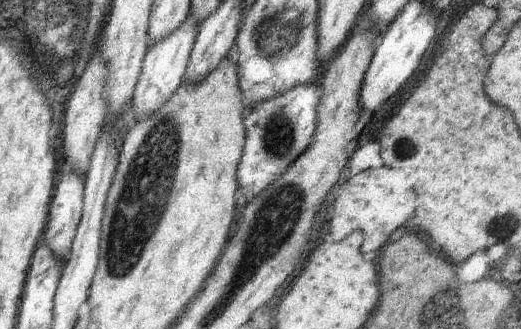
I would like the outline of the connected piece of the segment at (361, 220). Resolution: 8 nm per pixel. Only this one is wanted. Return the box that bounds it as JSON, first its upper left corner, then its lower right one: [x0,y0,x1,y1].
[329,168,415,252]

